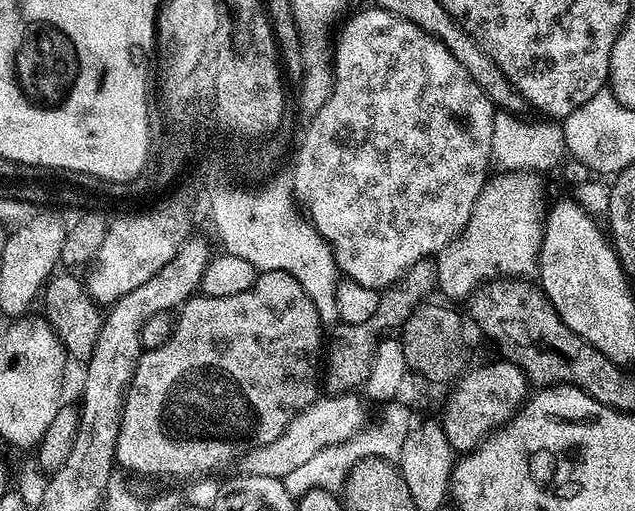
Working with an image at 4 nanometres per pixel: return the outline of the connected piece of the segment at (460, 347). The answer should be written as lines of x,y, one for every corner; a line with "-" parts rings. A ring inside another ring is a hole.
431,304
420,305
401,327
406,368
425,382
451,383
464,372
463,364
467,361
467,341
463,338
463,317
457,310
450,309
450,307
455,308
450,304
447,304
448,306

